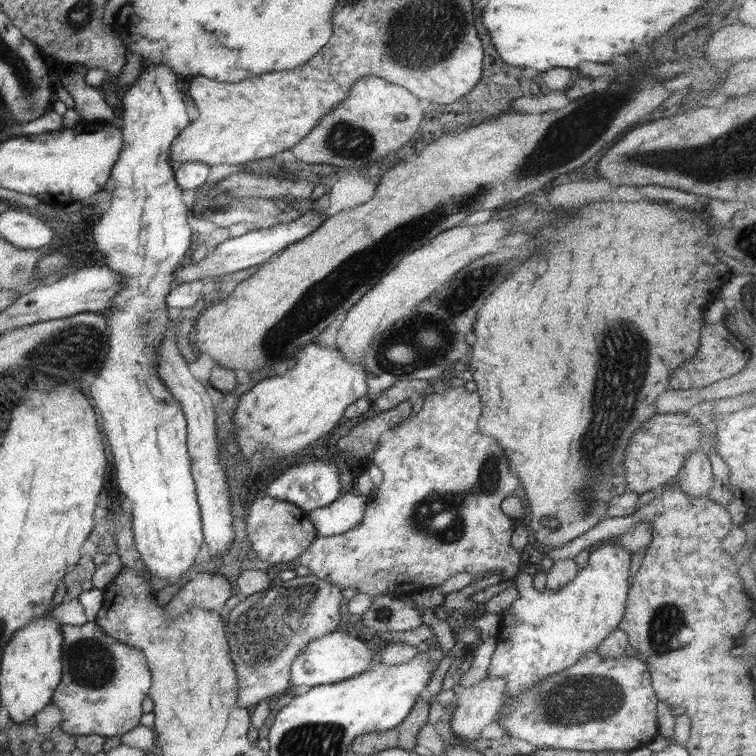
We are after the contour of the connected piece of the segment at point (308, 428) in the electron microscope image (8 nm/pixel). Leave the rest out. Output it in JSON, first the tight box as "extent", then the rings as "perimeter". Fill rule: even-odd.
{"extent":[233,342,368,470],"perimeter":[[[312,342],[300,350],[296,359],[298,362],[294,368],[288,369],[283,376],[268,377],[256,383],[241,396],[236,406],[233,416],[235,425],[233,434],[238,448],[254,470],[258,470],[261,466],[262,468],[270,466],[276,463],[278,458],[293,452],[297,453],[311,442],[326,436],[332,428],[340,424],[346,407],[362,397],[367,397],[368,385],[366,385],[364,365],[346,361],[342,351],[336,345],[324,347]]]}

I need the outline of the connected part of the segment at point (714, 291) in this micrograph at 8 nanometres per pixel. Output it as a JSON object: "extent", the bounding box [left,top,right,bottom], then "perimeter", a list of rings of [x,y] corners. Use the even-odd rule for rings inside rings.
{"extent":[466,199,732,550],"perimeter":[[[646,199],[638,204],[628,204],[620,210],[620,206],[612,200],[598,202],[596,206],[586,206],[590,212],[572,212],[570,222],[556,224],[556,226],[544,226],[542,232],[536,234],[538,240],[544,244],[534,250],[532,260],[528,258],[520,268],[516,268],[506,282],[502,282],[484,302],[484,306],[477,310],[474,334],[478,338],[478,346],[472,346],[470,355],[466,359],[467,368],[473,374],[477,391],[482,400],[482,414],[479,418],[478,431],[488,436],[494,436],[500,446],[504,448],[508,457],[508,467],[512,473],[518,475],[521,488],[518,491],[524,498],[528,509],[525,525],[530,529],[532,538],[545,550],[560,548],[574,540],[578,536],[594,528],[598,522],[607,518],[607,503],[616,495],[613,480],[625,472],[624,455],[630,443],[630,437],[638,431],[638,428],[652,419],[658,413],[656,399],[660,393],[670,388],[670,372],[682,367],[686,361],[690,361],[699,351],[701,346],[701,330],[703,327],[703,314],[710,303],[719,298],[721,287],[728,282],[732,274],[727,265],[722,263],[716,253],[716,243],[711,236],[712,227],[705,222],[705,213],[699,213],[695,209],[682,208],[674,212],[668,208],[674,206],[666,201],[654,201]],[[666,240],[664,248],[670,250],[670,258],[676,260],[676,264],[666,266],[648,266],[646,256],[650,250],[662,248],[662,242]]]}

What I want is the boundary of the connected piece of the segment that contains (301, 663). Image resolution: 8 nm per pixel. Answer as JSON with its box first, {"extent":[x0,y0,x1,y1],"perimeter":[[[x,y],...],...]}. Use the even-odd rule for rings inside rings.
{"extent":[291,631,378,696],"perimeter":[[[335,631],[326,634],[317,640],[312,640],[294,659],[291,676],[292,692],[295,696],[300,696],[312,687],[338,683],[338,681],[374,669],[378,660],[374,648],[368,643],[344,634],[344,632]]]}

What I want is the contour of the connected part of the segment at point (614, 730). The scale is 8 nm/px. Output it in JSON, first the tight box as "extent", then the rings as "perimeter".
{"extent":[497,651,658,751],"perimeter":[[[597,651],[588,652],[578,662],[530,687],[526,687],[508,707],[498,711],[497,722],[506,735],[526,740],[538,749],[562,749],[565,751],[633,751],[647,747],[658,736],[656,718],[656,693],[645,662],[626,654],[605,659]]]}

